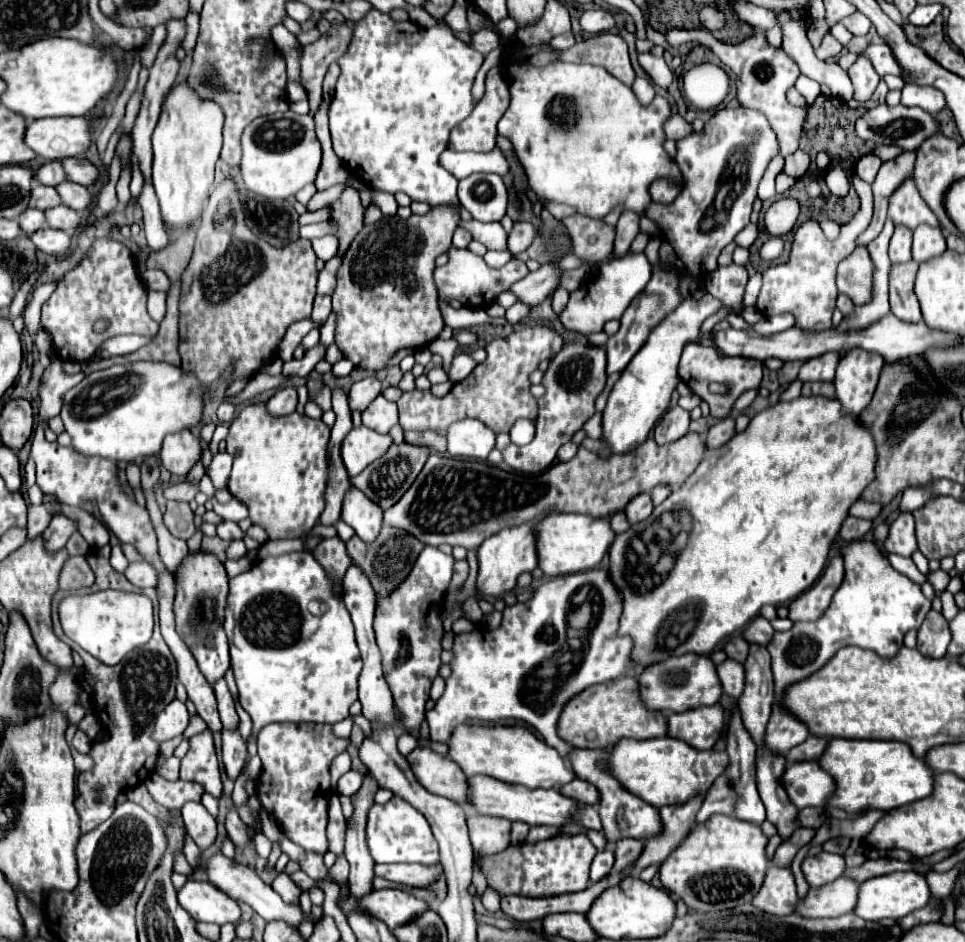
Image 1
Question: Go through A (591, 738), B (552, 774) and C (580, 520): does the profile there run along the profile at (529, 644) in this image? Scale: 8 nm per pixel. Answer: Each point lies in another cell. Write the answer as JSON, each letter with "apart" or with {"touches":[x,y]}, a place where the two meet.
{"A":{"touches":[578,694]},"B":{"touches":[468,723]},"C":{"touches":[571,572]}}

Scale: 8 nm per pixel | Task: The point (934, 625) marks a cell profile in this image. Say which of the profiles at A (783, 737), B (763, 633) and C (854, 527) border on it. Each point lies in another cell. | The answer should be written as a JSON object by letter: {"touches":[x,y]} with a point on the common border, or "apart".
{"A":{"touches":[923,619]},"B":"apart","C":"apart"}

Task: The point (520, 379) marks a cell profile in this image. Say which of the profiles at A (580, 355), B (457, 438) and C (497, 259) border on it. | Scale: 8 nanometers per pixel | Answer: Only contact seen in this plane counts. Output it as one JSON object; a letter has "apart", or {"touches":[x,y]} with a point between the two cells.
{"A":{"touches":[537,409]},"B":{"touches":[473,418]},"C":"apart"}

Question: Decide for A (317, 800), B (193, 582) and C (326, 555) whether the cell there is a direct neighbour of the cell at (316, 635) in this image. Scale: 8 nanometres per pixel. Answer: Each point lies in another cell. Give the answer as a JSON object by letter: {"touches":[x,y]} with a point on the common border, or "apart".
{"A":{"touches":[289,722]},"B":{"touches":[223,621]},"C":{"touches":[324,568]}}

